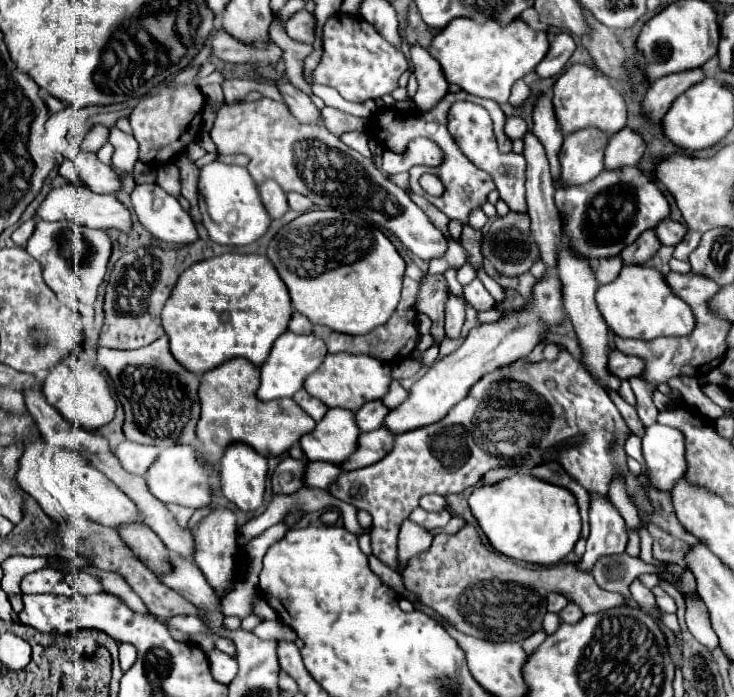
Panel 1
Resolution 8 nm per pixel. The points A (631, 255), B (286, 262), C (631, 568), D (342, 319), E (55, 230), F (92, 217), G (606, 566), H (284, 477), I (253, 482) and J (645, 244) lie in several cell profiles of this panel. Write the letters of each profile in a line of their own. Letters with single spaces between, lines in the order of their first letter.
A J
B D
C G
E
F
H
I

